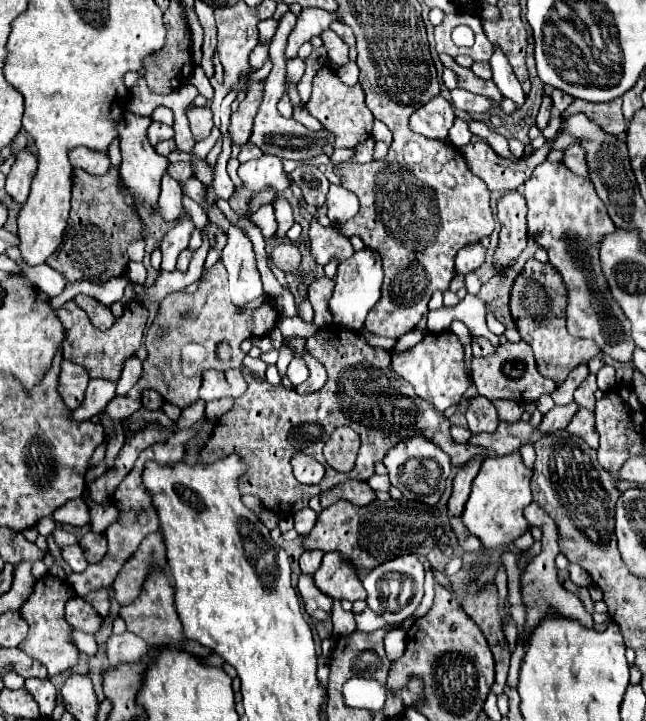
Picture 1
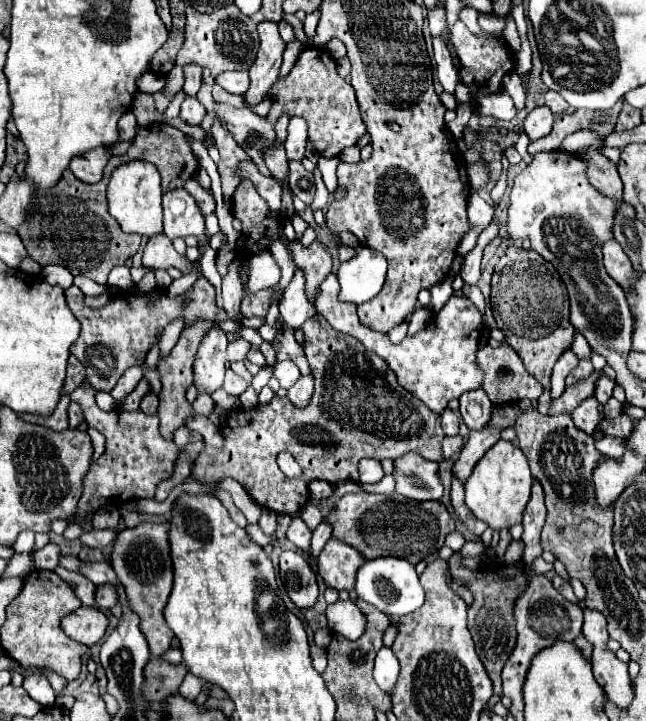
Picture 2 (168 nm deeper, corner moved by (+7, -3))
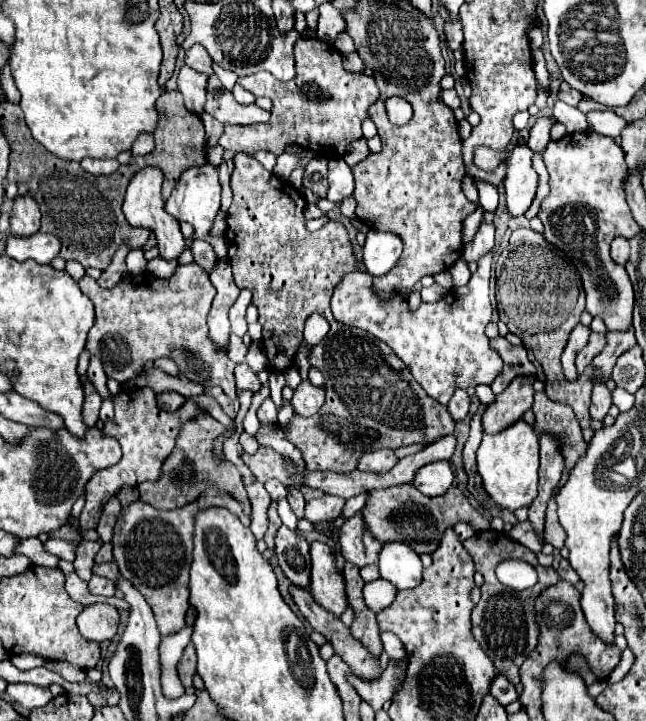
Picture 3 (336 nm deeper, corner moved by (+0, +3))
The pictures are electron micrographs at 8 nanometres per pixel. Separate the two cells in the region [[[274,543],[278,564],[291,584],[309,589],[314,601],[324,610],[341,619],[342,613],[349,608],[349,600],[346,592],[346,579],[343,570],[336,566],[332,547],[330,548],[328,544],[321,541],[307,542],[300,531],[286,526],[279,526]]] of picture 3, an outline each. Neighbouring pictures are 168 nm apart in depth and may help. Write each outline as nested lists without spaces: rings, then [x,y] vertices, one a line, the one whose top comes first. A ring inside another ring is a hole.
[[[279,526],[274,538],[276,557],[282,572],[291,584],[309,589],[310,542],[297,529]]]
[[[312,541],[309,545],[311,597],[324,610],[341,619],[342,613],[349,608],[343,570],[336,566],[332,547],[330,548],[328,544]]]

